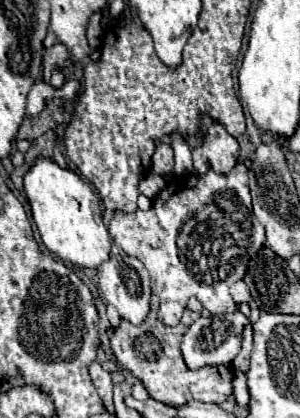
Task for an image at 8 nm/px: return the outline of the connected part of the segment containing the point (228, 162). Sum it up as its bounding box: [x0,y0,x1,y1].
[192,122,240,174]

